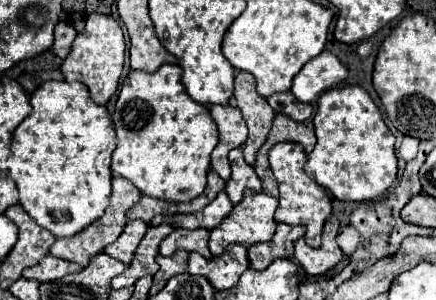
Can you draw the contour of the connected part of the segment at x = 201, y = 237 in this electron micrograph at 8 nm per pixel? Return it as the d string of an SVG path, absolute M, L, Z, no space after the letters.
M175 228L159 246L161 256L173 256L177 250L187 250L187 252L199 252L207 260L211 260L211 252L207 246L209 240L209 230L183 230Z

